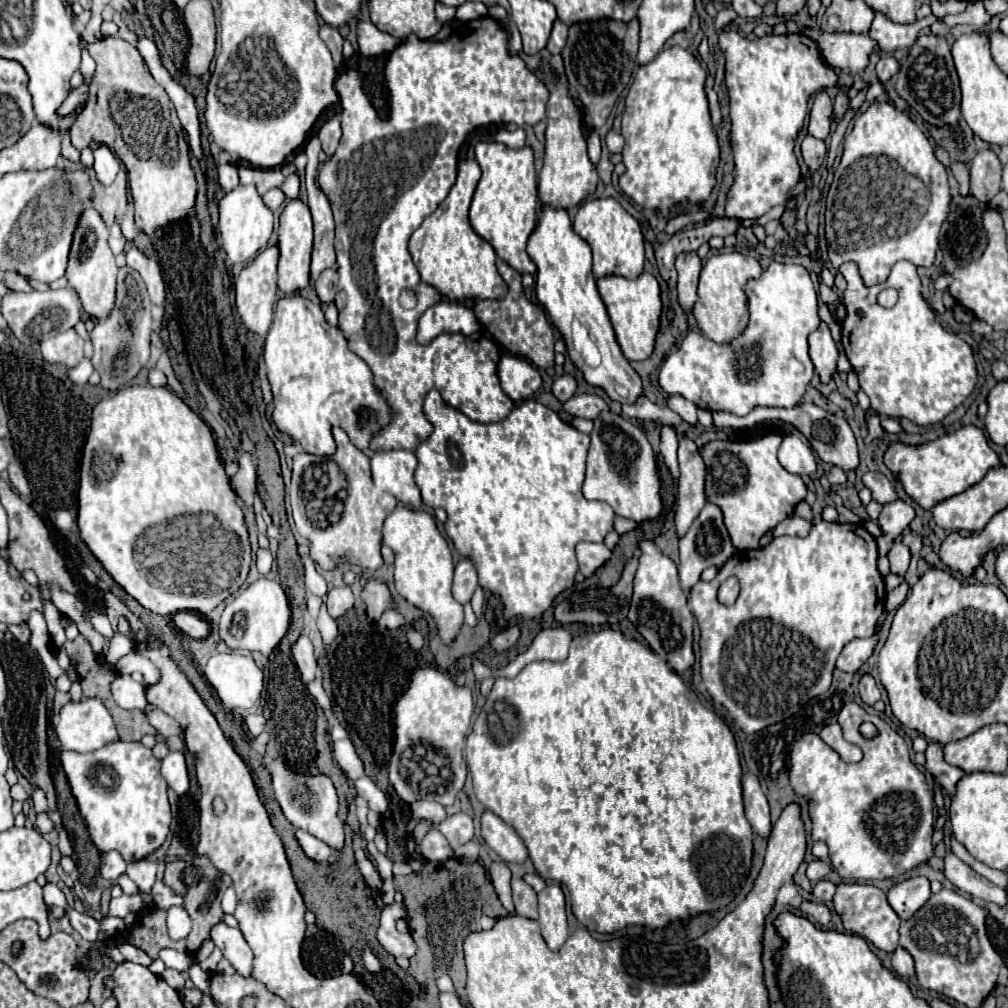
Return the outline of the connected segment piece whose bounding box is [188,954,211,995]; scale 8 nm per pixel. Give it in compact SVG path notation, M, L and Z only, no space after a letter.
M191 954L191 967L189 968L189 978L202 994L210 994L210 976L202 970L199 963L196 963L194 954Z

